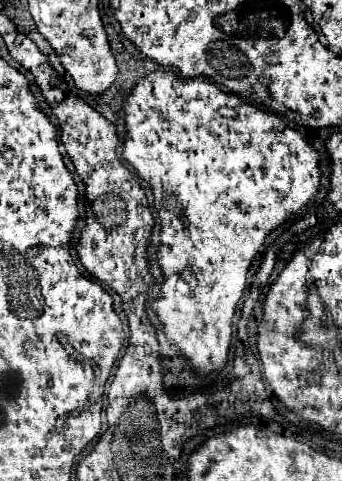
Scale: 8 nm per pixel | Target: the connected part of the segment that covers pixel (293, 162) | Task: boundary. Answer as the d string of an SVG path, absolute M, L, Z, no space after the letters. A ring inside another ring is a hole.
M166 71L150 73L148 77L144 77L136 83L132 95L124 103L124 111L126 111L124 119L126 119L128 137L124 143L122 157L128 159L128 163L132 167L136 167L138 173L144 173L144 179L152 185L152 191L156 193L158 207L176 211L176 219L172 219L172 223L168 223L168 227L162 227L162 239L160 239L160 247L158 247L158 263L164 271L164 283L162 283L162 295L154 303L154 311L158 313L158 319L164 325L164 333L168 335L168 339L172 339L172 343L178 347L178 351L188 359L190 367L194 367L198 371L206 371L206 373L220 369L220 367L224 367L226 357L228 357L228 347L230 347L230 339L232 339L232 317L234 317L238 301L244 295L246 283L248 283L248 269L250 269L254 257L264 249L266 237L276 227L286 223L296 211L306 207L316 197L316 193L320 191L320 177L322 177L320 175L320 155L296 129L286 127L282 119L244 103L234 93L220 91L220 87L216 87L214 83L210 83L206 79L196 79L196 81L182 79L176 73L166 73ZM162 193L166 193L172 201L162 203ZM186 271L190 271L192 277L196 279L194 287L190 287L190 283L184 279Z

